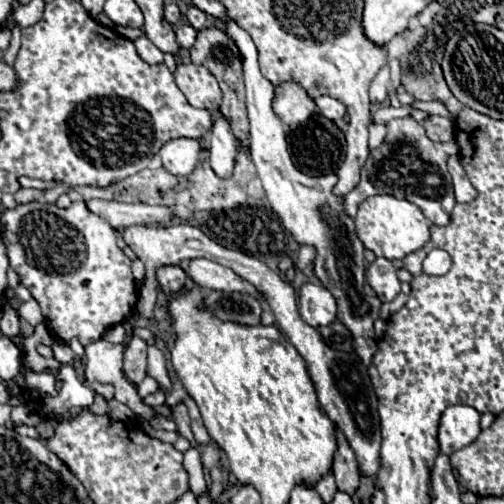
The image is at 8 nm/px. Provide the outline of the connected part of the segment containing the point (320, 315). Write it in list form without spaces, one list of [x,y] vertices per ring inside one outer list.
[[[304,284],[300,288],[298,310],[310,326],[328,326],[336,320],[336,300],[320,284]]]

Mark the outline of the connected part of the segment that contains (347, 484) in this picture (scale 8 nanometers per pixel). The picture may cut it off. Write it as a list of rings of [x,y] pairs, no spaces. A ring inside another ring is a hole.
[[[336,430],[338,434],[338,452],[334,456],[334,478],[336,478],[336,486],[340,492],[346,494],[354,494],[356,488],[360,486],[360,474],[358,474],[358,466],[356,466],[356,456],[352,454],[352,448],[348,446],[346,438],[340,434],[340,430]]]

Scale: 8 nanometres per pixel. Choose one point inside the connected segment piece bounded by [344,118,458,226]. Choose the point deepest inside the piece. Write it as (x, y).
(407, 164)

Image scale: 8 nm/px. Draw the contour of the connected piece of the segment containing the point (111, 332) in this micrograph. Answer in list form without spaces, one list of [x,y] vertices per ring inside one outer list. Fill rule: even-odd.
[[[122,324],[114,325],[108,328],[102,336],[105,336],[105,339],[115,344],[123,343],[126,333]]]

